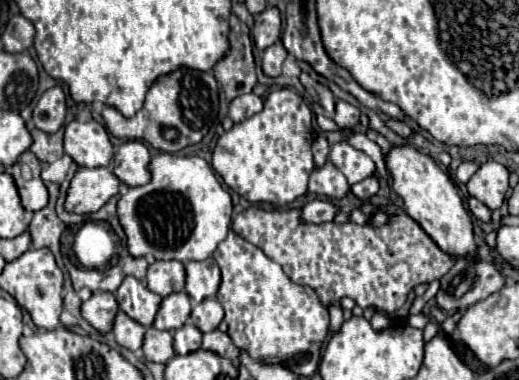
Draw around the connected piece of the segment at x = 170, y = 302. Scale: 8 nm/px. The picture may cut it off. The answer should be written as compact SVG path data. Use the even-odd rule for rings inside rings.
M171 293L163 299L155 323L155 329L167 329L167 331L175 331L179 329L187 317L191 315L191 301L187 293Z

